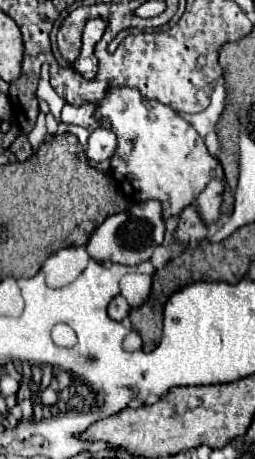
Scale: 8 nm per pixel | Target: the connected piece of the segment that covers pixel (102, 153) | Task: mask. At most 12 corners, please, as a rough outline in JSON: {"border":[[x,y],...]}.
{"border":[[97,127],[89,135],[87,157],[93,163],[111,159],[117,137]]}

